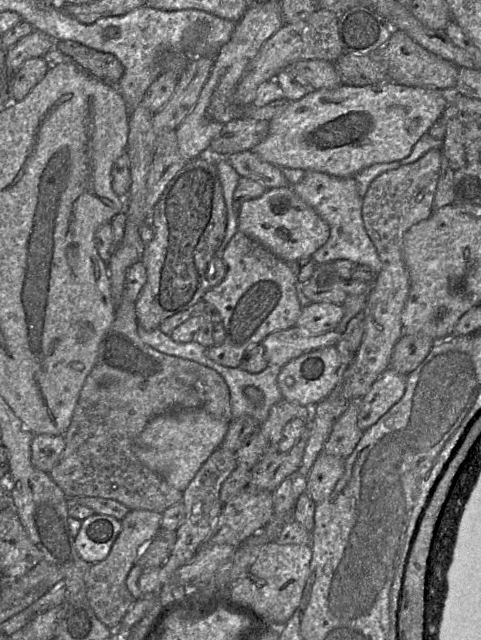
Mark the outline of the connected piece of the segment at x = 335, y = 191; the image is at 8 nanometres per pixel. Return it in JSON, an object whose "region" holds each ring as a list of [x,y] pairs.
{"region":[[[306,171],[303,179],[292,185],[295,193],[329,225],[330,237],[317,249],[312,258],[317,264],[346,259],[358,265],[368,266],[375,274],[381,270],[377,250],[367,234],[362,208],[364,198],[360,196],[354,177],[335,177],[318,171]]]}

